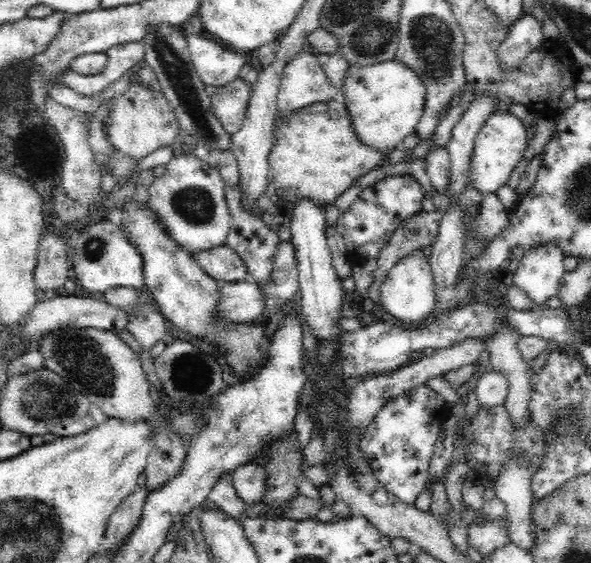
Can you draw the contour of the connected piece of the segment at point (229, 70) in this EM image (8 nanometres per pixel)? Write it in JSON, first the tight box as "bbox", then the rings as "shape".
{"bbox":[183,32,246,88],"shape":[[[188,32],[188,35],[183,36],[192,63],[206,85],[219,88],[239,77],[240,69],[246,64],[246,60],[237,51],[220,46],[202,33]]]}

